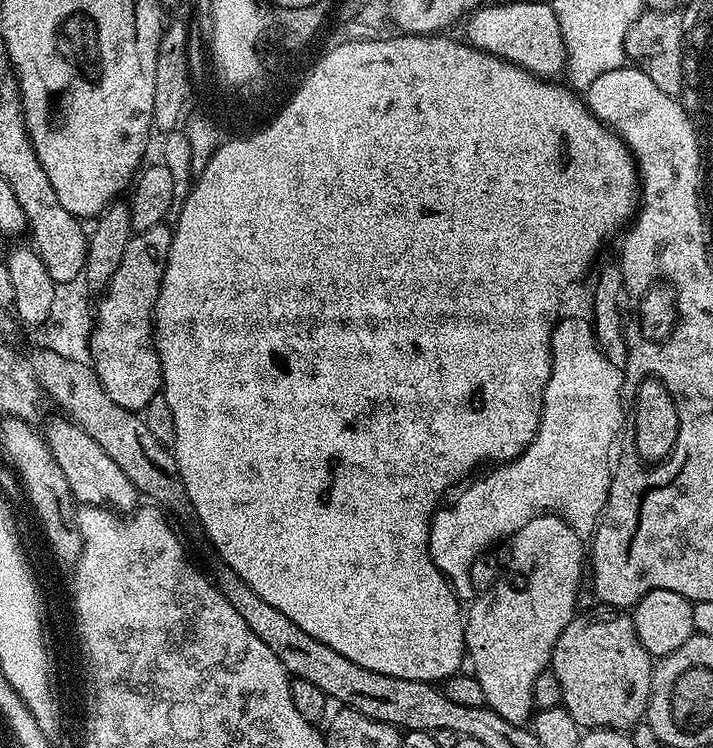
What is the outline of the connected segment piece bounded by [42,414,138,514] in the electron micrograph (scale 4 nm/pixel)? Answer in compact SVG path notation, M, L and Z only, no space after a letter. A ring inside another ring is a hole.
M56 414L56 417L42 428L42 435L50 454L54 454L54 462L62 466L62 474L66 482L70 482L73 501L80 506L94 508L110 508L117 514L128 514L137 507L138 493L135 486L122 474L122 470L114 463L114 458L79 428L73 420ZM137 500L137 501L136 501ZM129 511L129 512L128 512Z

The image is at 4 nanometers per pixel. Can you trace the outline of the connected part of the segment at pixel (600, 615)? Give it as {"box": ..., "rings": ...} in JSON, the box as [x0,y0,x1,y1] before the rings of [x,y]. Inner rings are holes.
{"box":[550,607,654,730],"rings":[[[595,607],[589,612],[581,611],[573,616],[572,621],[562,630],[558,642],[552,648],[550,667],[554,674],[558,674],[558,682],[562,682],[562,707],[568,711],[570,718],[574,718],[574,722],[580,724],[581,729],[631,730],[645,719],[648,710],[654,657],[642,646],[634,630],[632,617],[625,609]]]}

